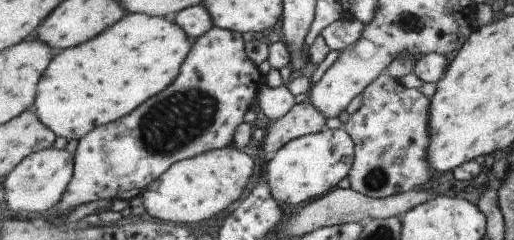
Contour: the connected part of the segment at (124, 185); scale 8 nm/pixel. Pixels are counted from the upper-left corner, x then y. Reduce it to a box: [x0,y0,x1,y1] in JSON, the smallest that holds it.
[54,26,264,214]

